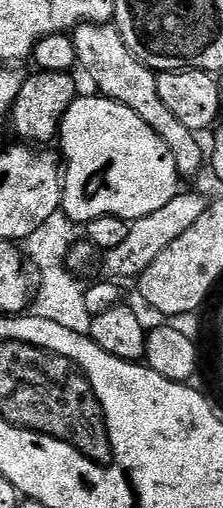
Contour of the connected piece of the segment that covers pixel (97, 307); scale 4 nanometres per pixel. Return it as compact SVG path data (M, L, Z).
M59 211L50 215L36 231L35 236L26 241L27 252L30 251L36 256L33 257L32 263L41 273L39 288L34 294L30 313L33 317L48 319L49 322L57 323L60 327L67 328L68 331L88 335L91 327L91 316L96 313L103 313L104 310L111 309L113 305L119 304L120 297L118 297L117 287L114 286L117 284L110 279L96 282L85 295L83 285L72 279L70 277L72 275L66 272L65 258L69 256L70 251L79 242L79 239L79 224Z

